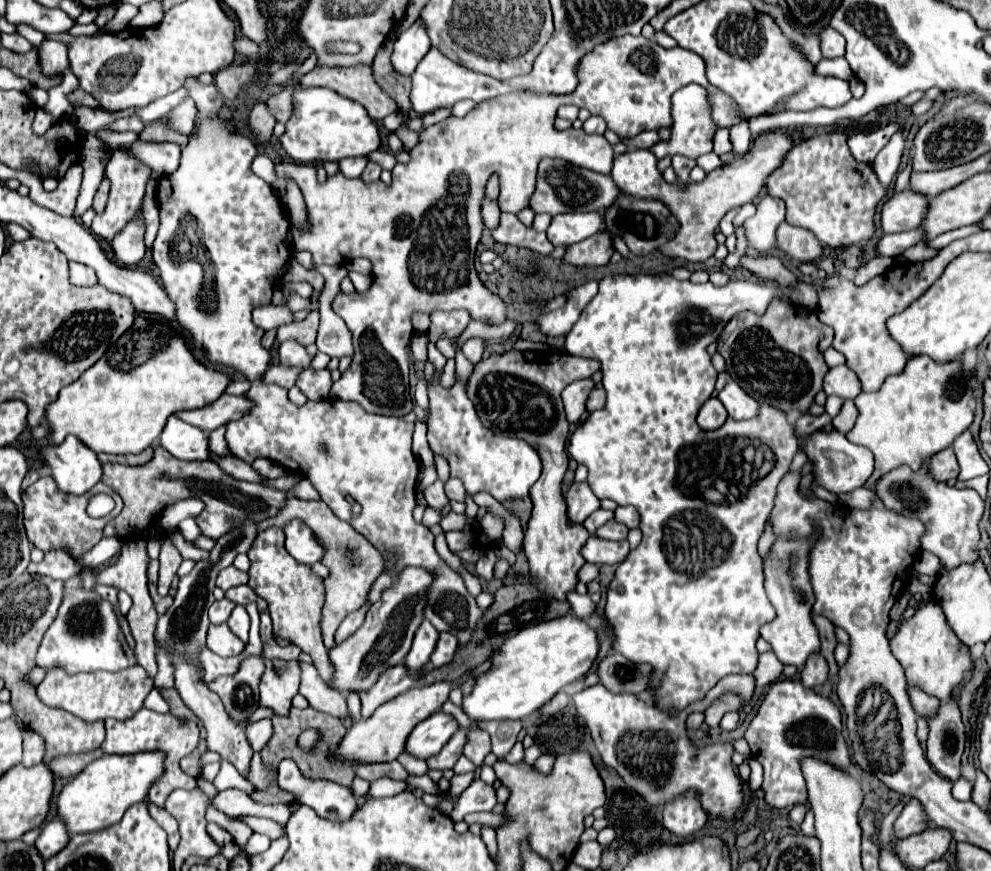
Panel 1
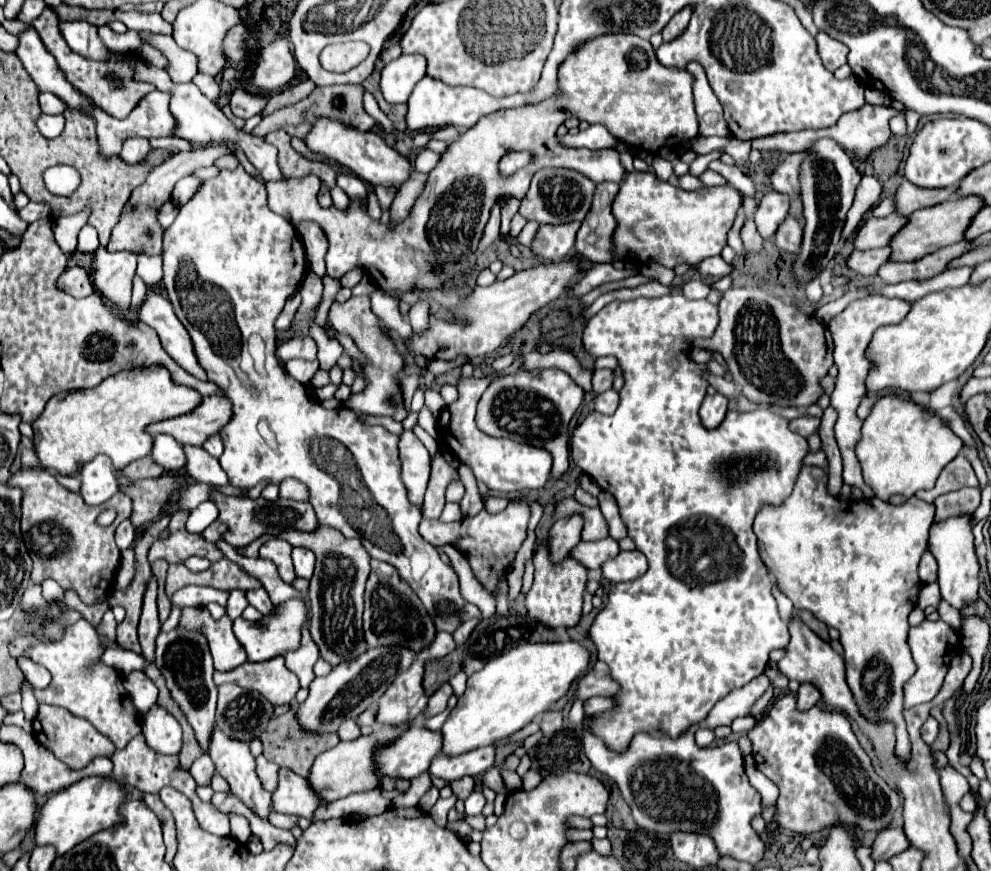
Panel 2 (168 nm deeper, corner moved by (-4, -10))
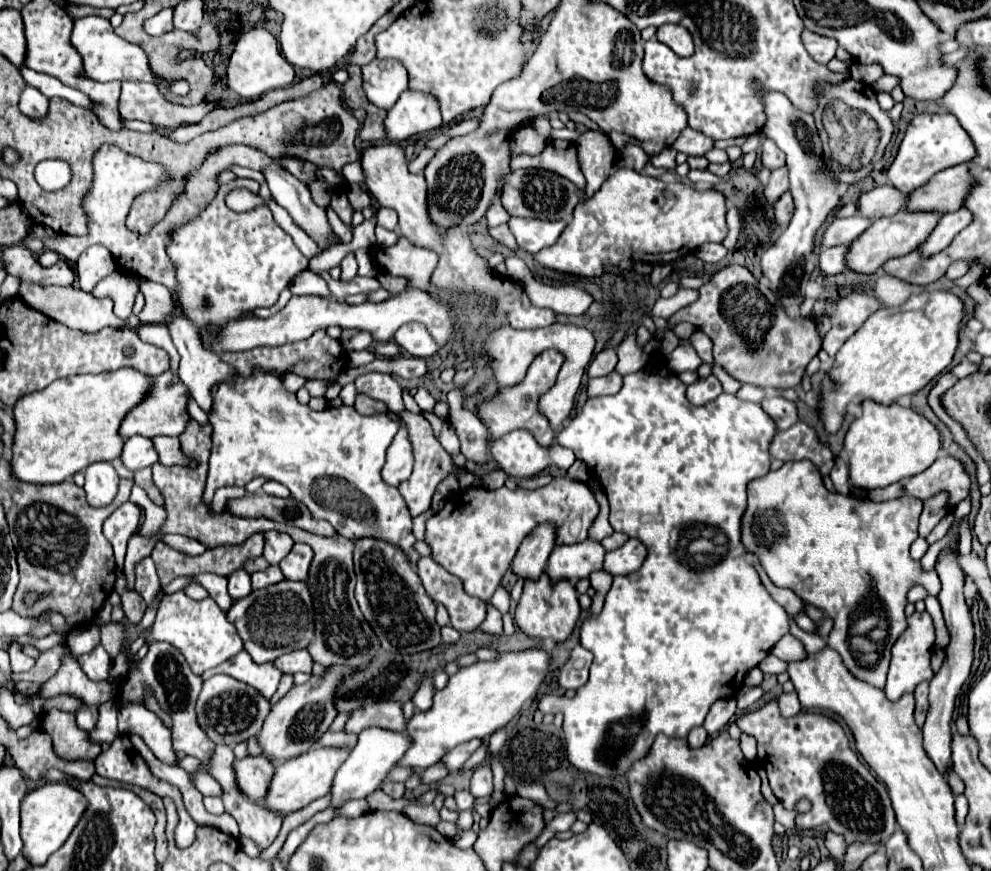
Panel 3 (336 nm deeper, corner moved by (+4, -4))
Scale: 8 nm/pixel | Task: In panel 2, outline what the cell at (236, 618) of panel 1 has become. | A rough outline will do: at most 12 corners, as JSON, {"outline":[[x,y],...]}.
{"outline":[[288,600],[282,616],[234,620],[248,662],[298,648],[306,604]]}

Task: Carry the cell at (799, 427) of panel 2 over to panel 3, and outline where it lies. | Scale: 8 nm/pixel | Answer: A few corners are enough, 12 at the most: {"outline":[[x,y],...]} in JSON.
{"outline":[[766,396],[760,404],[786,430],[798,422],[794,402]]}

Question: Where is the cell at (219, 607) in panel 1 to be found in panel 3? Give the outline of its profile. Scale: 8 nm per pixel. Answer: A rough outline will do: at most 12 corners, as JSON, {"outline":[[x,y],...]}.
{"outline":[[236,570],[228,576],[228,592],[234,600],[252,592],[250,574]]}

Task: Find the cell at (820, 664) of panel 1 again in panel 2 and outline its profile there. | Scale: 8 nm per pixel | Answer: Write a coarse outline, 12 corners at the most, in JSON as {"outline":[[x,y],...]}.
{"outline":[[814,684],[798,690],[798,710],[810,710],[822,698]]}

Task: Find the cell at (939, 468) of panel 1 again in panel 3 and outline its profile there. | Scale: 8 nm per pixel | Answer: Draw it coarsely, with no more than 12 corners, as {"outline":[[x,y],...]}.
{"outline":[[940,456],[918,476],[874,488],[868,498],[928,500],[940,492],[956,506],[970,478],[952,456]]}

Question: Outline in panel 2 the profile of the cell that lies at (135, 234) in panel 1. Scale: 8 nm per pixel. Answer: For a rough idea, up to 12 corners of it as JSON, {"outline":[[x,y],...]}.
{"outline":[[140,276],[132,282],[132,308],[144,302],[148,294],[146,284]]}

